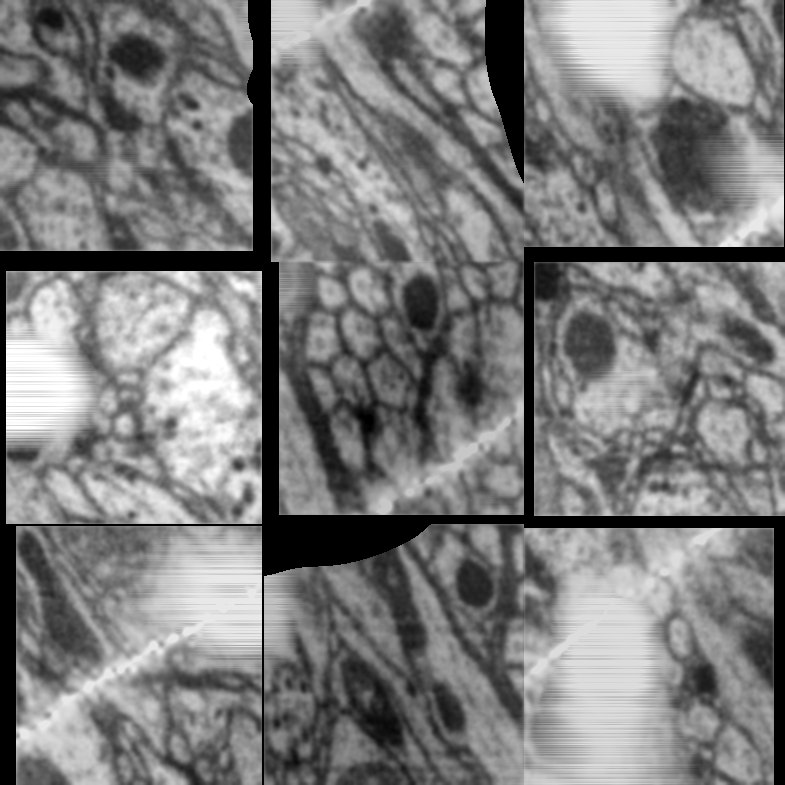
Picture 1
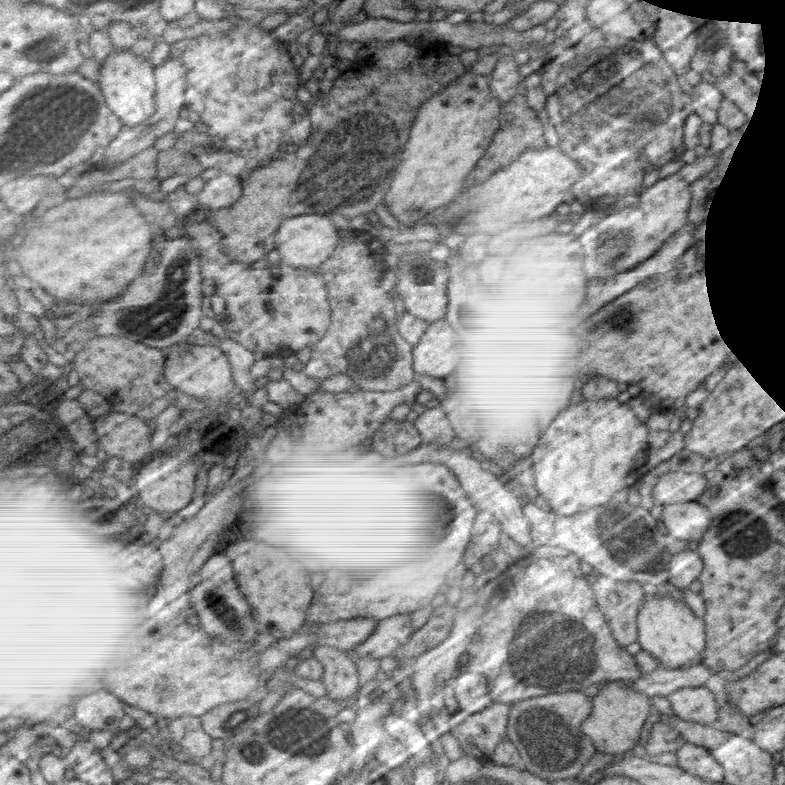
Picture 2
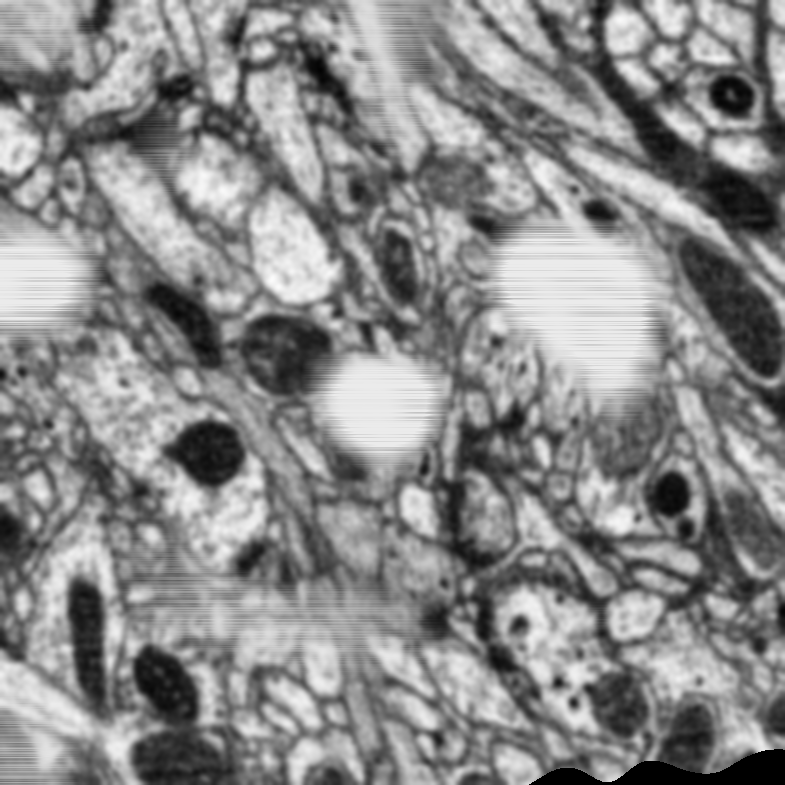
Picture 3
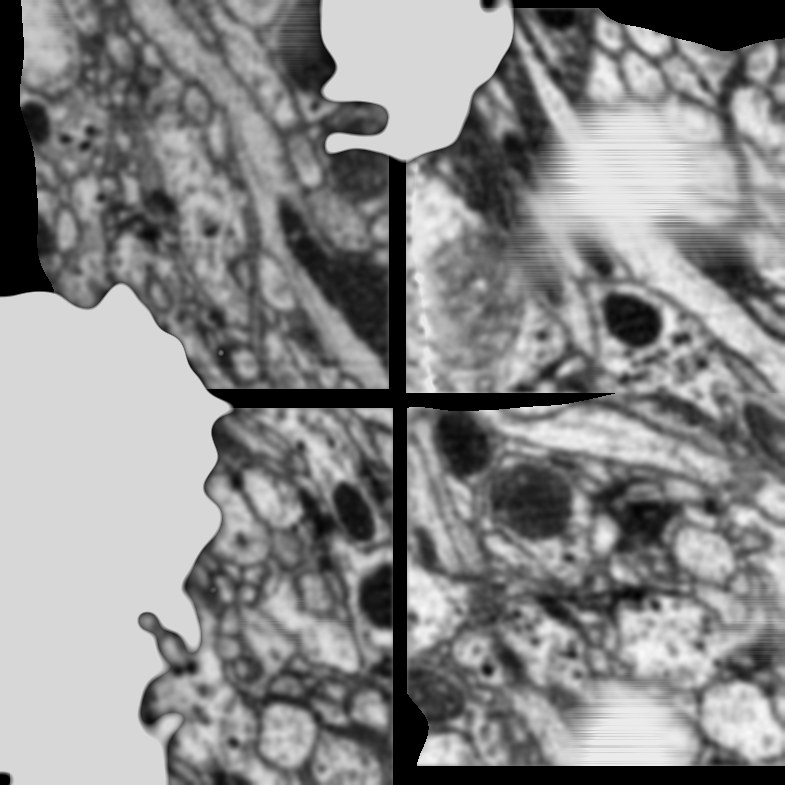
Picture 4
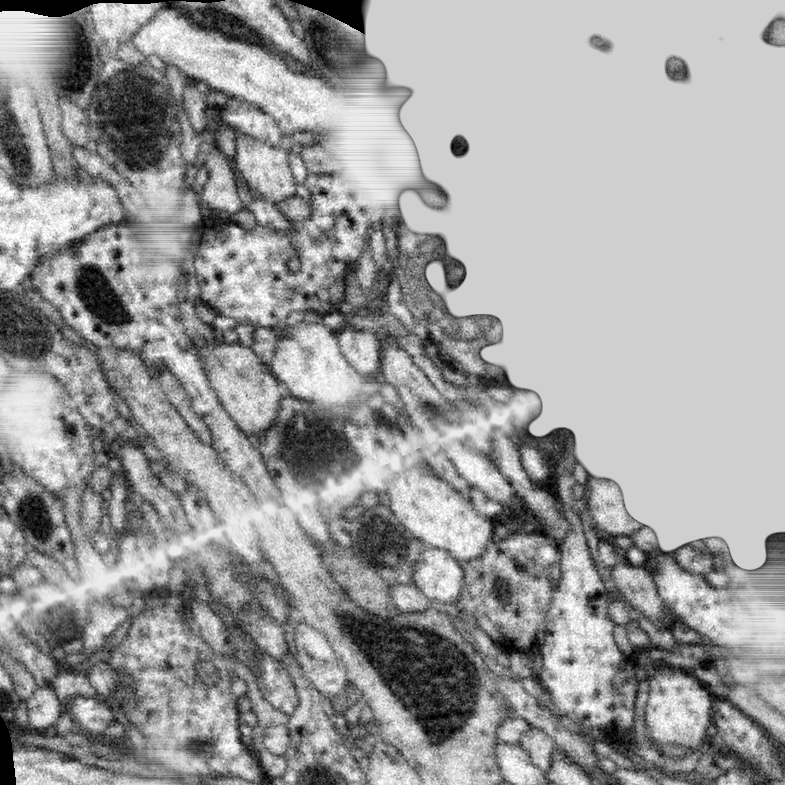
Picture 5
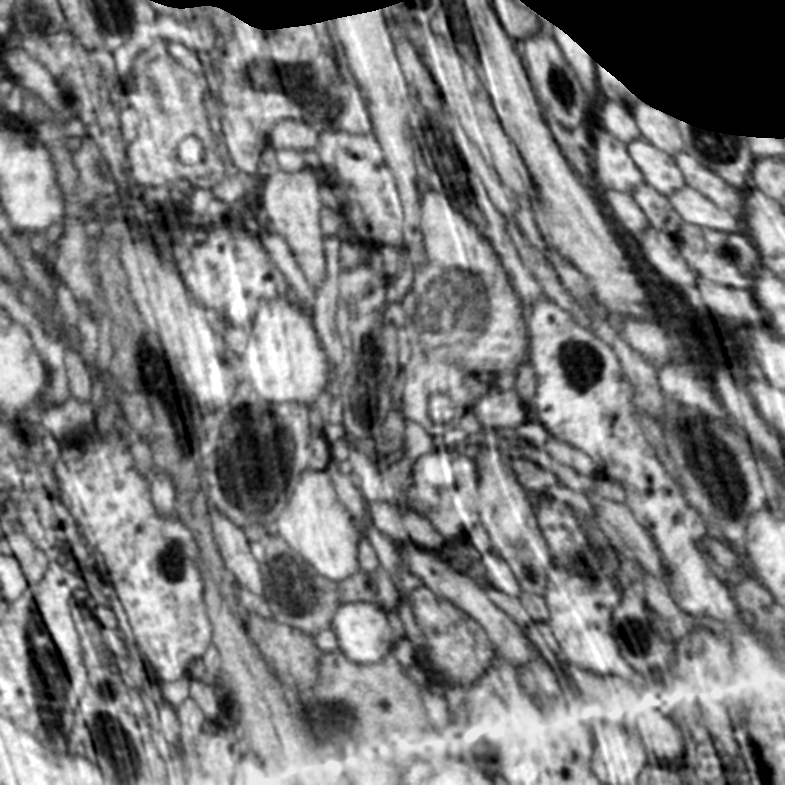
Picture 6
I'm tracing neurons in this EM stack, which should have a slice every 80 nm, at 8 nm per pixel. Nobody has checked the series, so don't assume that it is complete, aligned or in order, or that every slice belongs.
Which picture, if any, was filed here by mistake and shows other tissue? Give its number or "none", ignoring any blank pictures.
2

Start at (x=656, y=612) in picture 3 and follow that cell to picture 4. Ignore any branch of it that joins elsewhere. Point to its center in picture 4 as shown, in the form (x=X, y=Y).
(x=287, y=734)

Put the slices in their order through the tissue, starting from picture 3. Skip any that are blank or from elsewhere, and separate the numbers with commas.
3, 6, 1, 4, 5

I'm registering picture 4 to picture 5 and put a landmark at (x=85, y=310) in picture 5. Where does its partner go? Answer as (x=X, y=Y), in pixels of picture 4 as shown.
(x=493, y=670)

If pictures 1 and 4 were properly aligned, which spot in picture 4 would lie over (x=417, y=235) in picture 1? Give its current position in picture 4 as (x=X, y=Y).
(x=376, y=503)

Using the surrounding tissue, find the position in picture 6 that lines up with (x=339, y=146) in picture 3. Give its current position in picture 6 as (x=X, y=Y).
(x=353, y=264)

